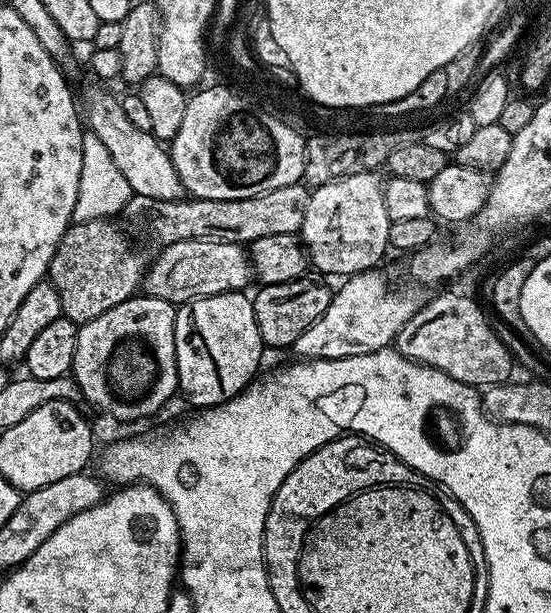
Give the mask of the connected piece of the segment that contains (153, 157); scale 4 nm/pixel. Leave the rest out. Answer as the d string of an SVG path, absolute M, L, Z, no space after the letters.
M94 85L83 95L80 95L80 111L84 116L84 123L96 137L104 143L105 148L112 155L116 167L123 173L131 186L133 194L140 197L152 197L160 201L172 201L183 198L182 182L170 160L169 150L149 131L136 129L128 117L124 117L124 109L119 96L105 91L105 86Z

